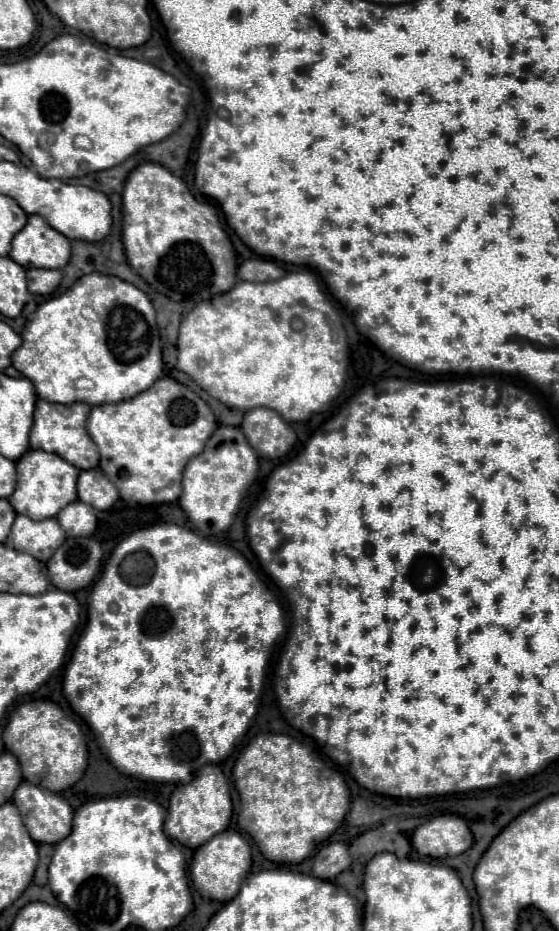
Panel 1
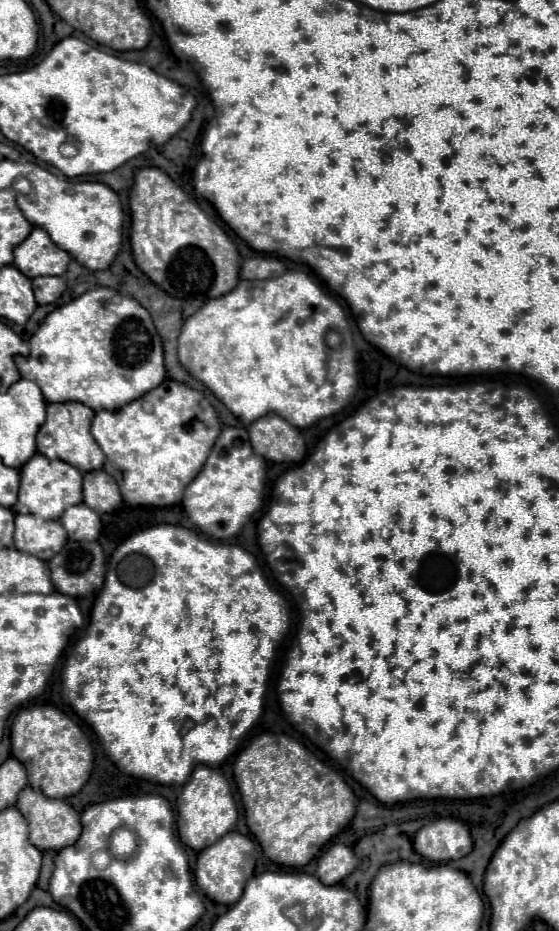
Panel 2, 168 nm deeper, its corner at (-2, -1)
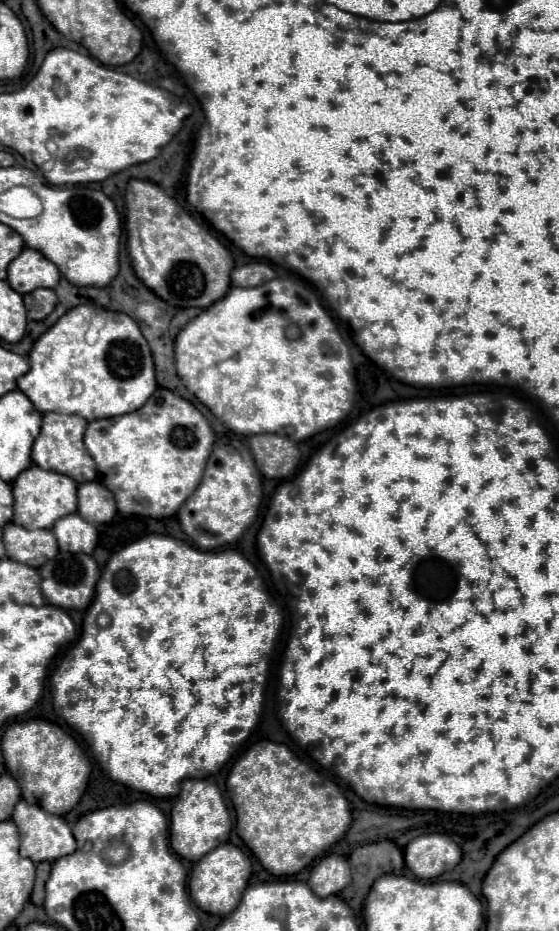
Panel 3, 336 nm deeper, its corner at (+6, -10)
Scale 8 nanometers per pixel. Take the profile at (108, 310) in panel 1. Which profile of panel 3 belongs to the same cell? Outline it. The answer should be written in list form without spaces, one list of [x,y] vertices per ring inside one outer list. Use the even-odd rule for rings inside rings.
[[[92,301],[70,309],[56,325],[38,337],[30,351],[30,371],[18,379],[18,389],[30,397],[40,413],[74,413],[86,421],[132,413],[148,401],[156,387],[152,353],[138,323],[126,313],[102,309]]]

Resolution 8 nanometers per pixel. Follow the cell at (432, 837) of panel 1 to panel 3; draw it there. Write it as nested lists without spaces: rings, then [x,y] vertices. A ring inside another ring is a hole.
[[[428,833],[412,839],[404,849],[406,865],[418,879],[432,879],[454,869],[460,861],[460,847],[442,833]]]

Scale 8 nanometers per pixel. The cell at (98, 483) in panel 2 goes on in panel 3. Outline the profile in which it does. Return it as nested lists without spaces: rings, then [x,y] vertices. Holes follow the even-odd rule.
[[[96,481],[82,483],[78,487],[78,513],[94,525],[108,523],[116,515],[114,495]]]

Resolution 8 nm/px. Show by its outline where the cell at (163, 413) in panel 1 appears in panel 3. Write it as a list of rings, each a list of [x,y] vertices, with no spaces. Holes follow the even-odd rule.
[[[162,387],[152,393],[142,409],[112,419],[92,421],[88,423],[88,429],[84,433],[84,445],[98,467],[98,481],[114,493],[114,499],[118,501],[118,511],[124,515],[142,515],[154,519],[176,515],[186,497],[194,493],[210,457],[212,443],[214,431],[208,419],[190,401]]]

